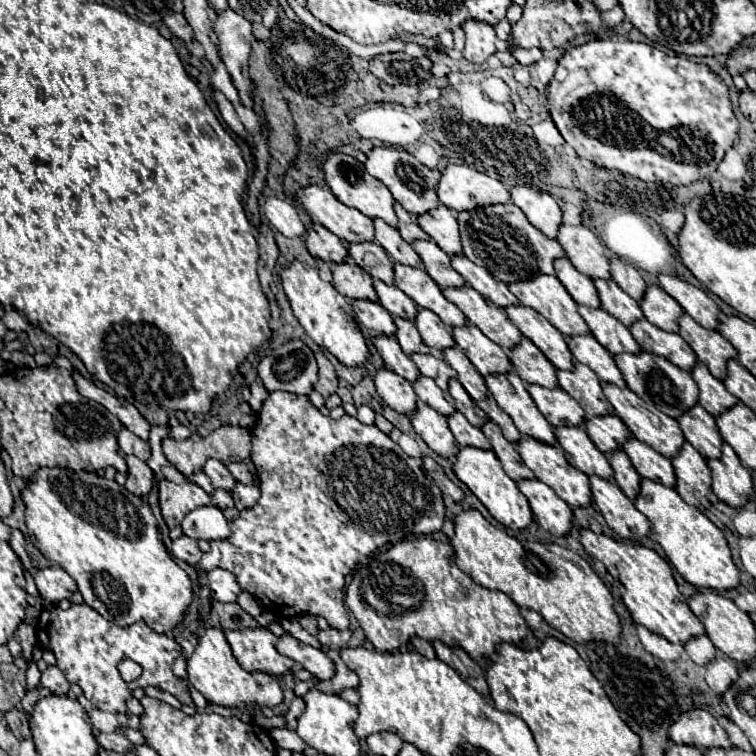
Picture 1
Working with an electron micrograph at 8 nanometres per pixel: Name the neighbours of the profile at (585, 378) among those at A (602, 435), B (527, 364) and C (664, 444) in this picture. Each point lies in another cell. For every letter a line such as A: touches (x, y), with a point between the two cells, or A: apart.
A: touches (599, 415)
B: touches (556, 378)
C: touches (606, 398)

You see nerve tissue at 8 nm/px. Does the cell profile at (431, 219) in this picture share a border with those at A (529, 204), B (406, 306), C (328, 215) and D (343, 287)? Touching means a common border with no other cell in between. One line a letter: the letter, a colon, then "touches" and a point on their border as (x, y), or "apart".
A: apart
B: apart
C: apart
D: apart

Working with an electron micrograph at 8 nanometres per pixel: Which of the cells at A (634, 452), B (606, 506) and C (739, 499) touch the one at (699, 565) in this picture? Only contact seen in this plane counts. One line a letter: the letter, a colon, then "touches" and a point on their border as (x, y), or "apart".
A: touches (657, 482)
B: touches (644, 515)
C: apart

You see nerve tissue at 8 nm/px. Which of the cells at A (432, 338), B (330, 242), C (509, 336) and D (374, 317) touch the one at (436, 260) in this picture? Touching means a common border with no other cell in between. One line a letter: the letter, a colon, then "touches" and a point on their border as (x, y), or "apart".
A: apart
B: apart
C: touches (453, 286)
D: apart

